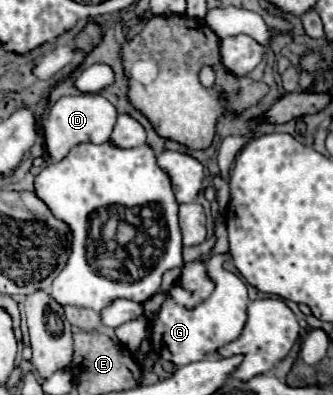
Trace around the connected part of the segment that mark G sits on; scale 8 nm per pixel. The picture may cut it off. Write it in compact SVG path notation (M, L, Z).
M215 255L207 261L207 275L215 279L215 291L203 303L199 303L199 307L187 311L179 295L165 293L159 313L151 319L151 343L155 351L161 355L161 359L181 367L193 361L201 361L209 353L217 353L223 345L235 341L241 335L249 307L247 285L241 277L223 269L225 259L229 259L229 255Z

